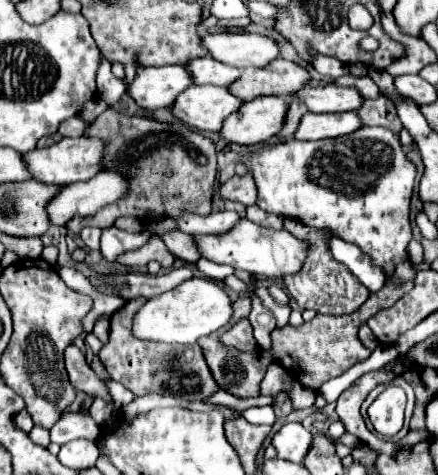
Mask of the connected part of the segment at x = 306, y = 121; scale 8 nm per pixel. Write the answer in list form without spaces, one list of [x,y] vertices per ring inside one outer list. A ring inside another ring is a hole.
[[[306,113],[300,119],[300,125],[294,133],[298,141],[318,141],[336,135],[348,135],[362,127],[356,113],[340,113],[340,115],[324,115],[324,113]]]

